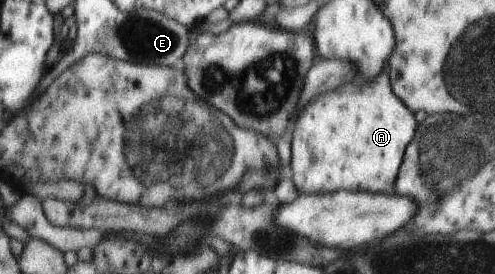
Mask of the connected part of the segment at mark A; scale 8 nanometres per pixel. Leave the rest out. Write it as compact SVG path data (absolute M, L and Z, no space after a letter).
M389 65L376 77L364 79L356 76L352 83L328 91L312 101L308 109L302 111L302 117L296 119L292 129L292 179L297 191L304 193L329 194L338 189L346 191L370 191L370 193L392 193L400 163L404 161L405 149L415 137L416 119L412 110L394 97L391 79L388 77Z

